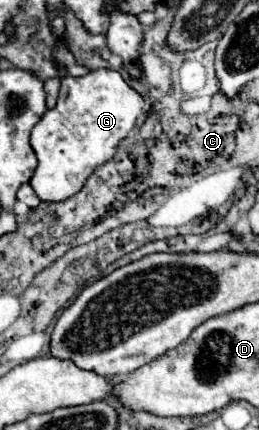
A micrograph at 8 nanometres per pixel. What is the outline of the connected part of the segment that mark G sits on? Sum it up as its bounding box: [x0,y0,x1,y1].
[29,69,149,201]

